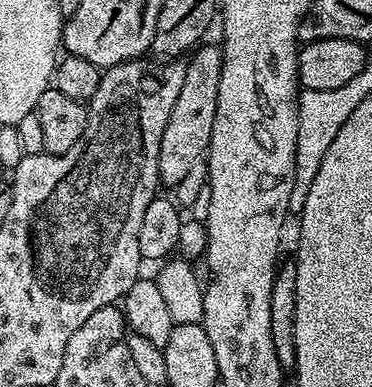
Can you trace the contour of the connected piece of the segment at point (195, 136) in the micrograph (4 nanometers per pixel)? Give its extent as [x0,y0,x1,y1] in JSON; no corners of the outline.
[159,43,223,187]

